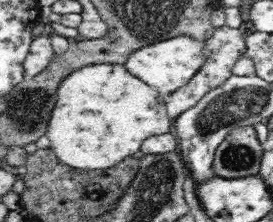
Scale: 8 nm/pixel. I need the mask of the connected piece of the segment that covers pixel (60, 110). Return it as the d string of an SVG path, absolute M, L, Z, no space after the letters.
M97 63L82 66L68 74L56 92L57 100L47 123L46 136L51 141L53 152L73 168L109 168L123 160L123 156L137 152L147 136L172 132L173 118L169 116L161 94L141 79L135 78L124 65Z

